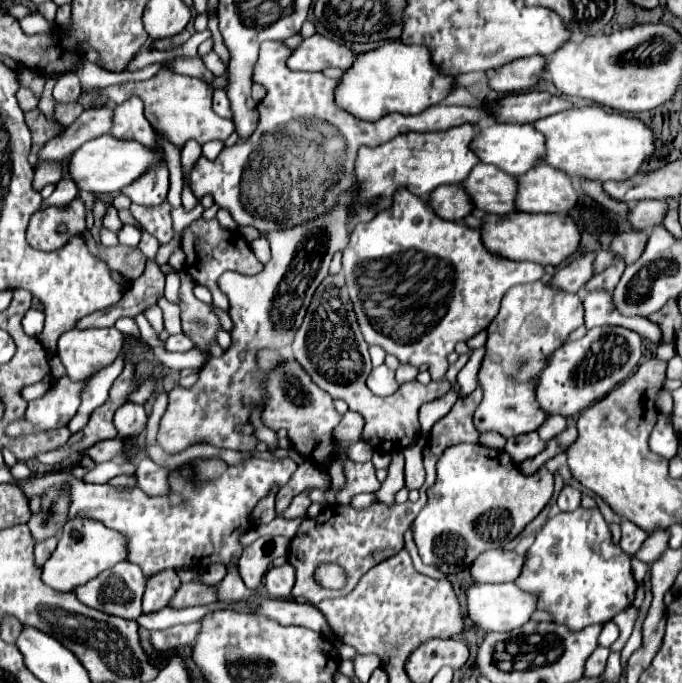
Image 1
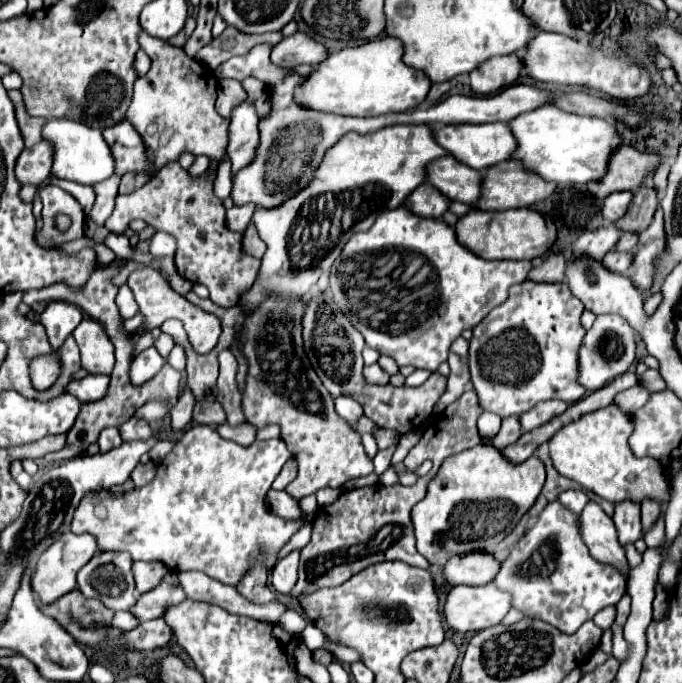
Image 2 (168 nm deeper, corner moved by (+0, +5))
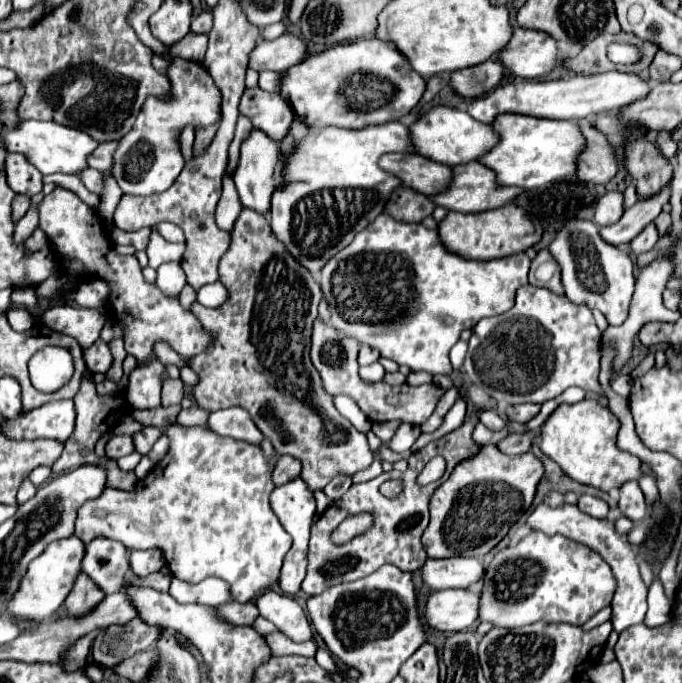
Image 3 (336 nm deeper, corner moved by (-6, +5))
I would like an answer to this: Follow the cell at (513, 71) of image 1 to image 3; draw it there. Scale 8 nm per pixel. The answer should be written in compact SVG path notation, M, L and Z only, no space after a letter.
M490 58L480 66L470 66L454 72L450 84L464 98L478 98L494 90L504 76L506 68L502 68L502 62L498 62L498 58Z

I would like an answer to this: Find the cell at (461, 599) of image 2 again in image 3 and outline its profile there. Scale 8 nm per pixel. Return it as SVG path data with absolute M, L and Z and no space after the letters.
M438 590L426 602L426 624L442 632L464 632L478 622L478 598L482 592L472 590Z

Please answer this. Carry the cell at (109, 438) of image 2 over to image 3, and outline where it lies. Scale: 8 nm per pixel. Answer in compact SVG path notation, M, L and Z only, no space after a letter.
M120 434L120 436L112 436L106 444L106 456L112 460L118 460L126 454L134 452L134 444L132 444L132 436L128 434Z

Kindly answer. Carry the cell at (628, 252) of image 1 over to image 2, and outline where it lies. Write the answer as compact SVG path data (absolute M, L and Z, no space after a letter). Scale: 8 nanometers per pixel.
M642 184L628 206L628 212L616 222L624 232L642 232L652 222L654 210L658 206L656 188Z

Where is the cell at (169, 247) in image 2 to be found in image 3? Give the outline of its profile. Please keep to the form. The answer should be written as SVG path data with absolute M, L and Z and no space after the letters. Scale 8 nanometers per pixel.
M164 222L164 224L158 224L156 228L164 236L164 240L168 240L168 242L184 242L184 234L182 234L182 230L178 226Z

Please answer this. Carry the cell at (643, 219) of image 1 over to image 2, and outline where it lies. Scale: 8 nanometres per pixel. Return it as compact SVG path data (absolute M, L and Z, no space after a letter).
M622 190L622 192L614 192L614 194L608 194L604 198L604 204L602 204L602 216L606 222L616 222L624 216L624 210L628 208L628 202L630 202L632 194L628 190Z

